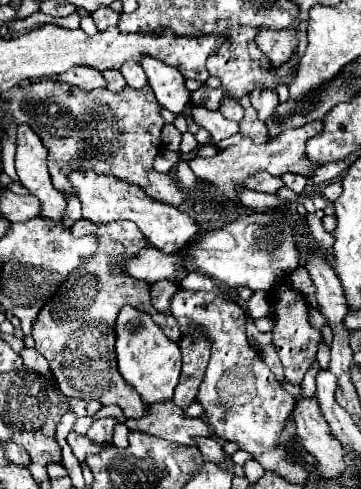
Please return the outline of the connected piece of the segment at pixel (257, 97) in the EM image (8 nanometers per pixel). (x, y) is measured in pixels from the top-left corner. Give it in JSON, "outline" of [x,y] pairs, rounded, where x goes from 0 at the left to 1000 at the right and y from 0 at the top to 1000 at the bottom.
{"outline":[[[706,182],[706,186],[695,186],[695,215],[712,223],[717,243],[740,247],[745,239],[762,235],[762,223],[773,215],[773,198],[767,198],[762,186]]]}

